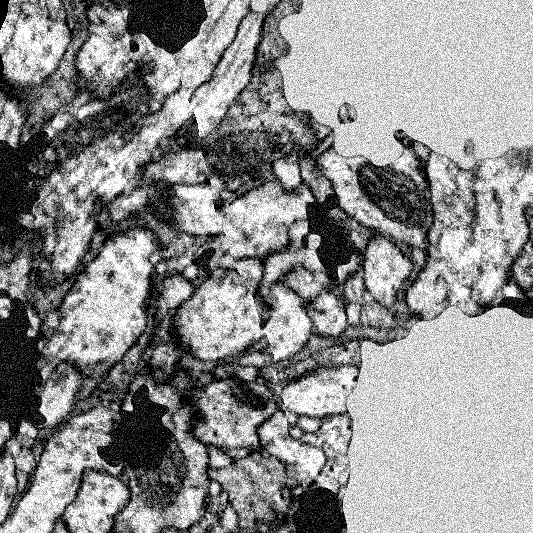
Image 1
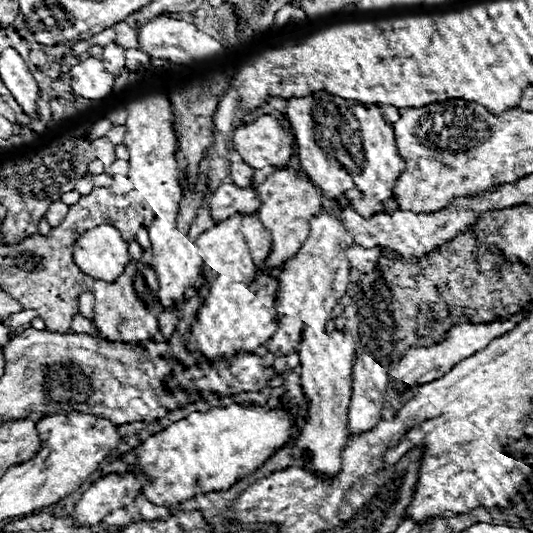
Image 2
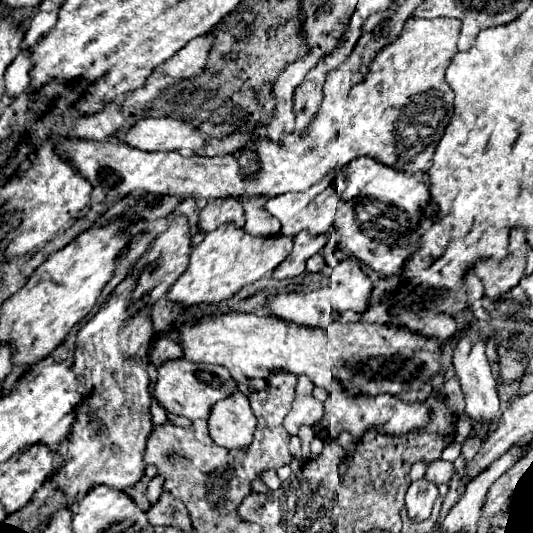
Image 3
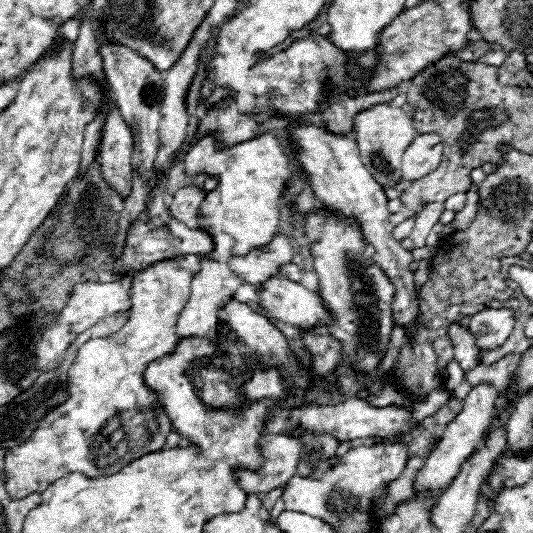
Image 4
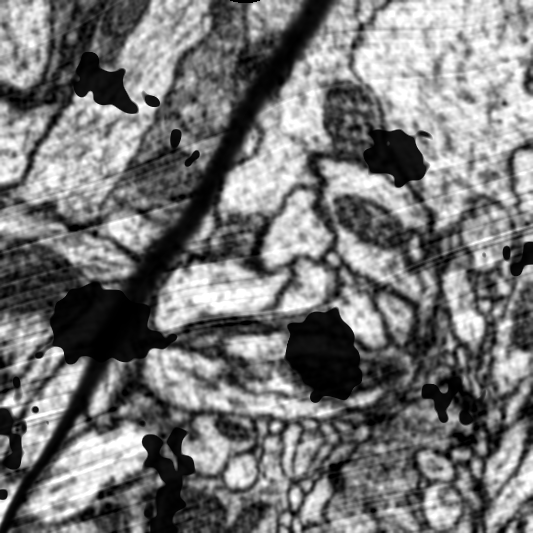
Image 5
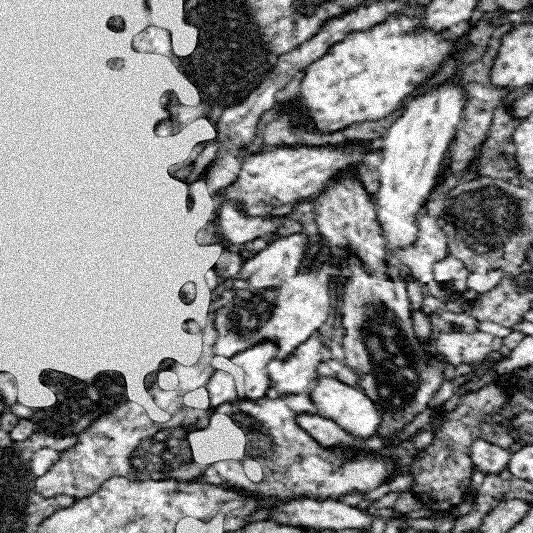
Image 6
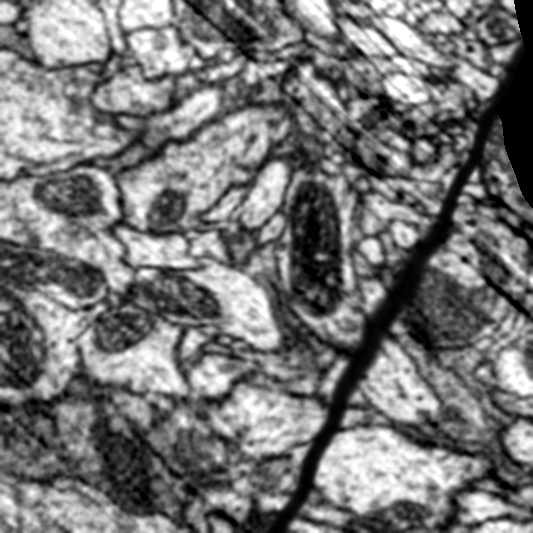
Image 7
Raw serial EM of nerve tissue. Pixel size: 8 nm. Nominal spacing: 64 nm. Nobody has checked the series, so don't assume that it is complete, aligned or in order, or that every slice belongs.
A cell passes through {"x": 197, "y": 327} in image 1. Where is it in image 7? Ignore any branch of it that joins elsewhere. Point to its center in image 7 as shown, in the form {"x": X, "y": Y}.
{"x": 216, "y": 294}

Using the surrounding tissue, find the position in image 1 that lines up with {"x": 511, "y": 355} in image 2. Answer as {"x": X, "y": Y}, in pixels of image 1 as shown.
{"x": 222, "y": 22}

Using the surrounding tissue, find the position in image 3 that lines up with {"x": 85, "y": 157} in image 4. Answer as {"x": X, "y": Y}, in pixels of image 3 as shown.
{"x": 130, "y": 98}

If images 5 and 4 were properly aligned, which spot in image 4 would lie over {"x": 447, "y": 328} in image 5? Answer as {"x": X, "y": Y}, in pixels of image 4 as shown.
{"x": 342, "y": 400}

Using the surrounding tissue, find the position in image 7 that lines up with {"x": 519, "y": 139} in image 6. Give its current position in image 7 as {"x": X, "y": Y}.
{"x": 506, "y": 376}

